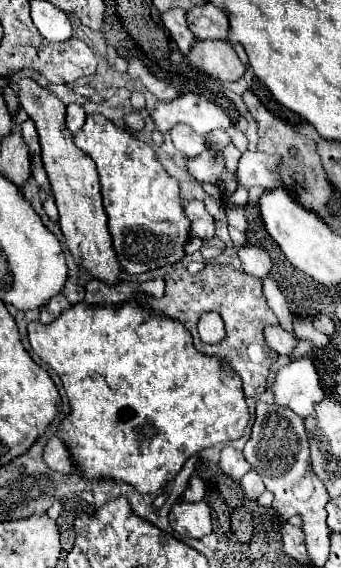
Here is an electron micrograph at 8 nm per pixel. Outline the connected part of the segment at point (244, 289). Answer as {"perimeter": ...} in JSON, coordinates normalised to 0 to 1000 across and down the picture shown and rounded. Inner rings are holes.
{"perimeter":[[[610,461],[587,482],[557,482],[540,468],[516,472],[510,479],[493,479],[481,486],[481,493],[487,493],[481,521],[452,525],[440,518],[422,518],[428,535],[440,542],[452,542],[457,549],[475,549],[475,553],[545,570],[545,577],[563,585],[569,609],[587,620],[628,623],[628,627],[651,630],[663,641],[674,641],[704,658],[721,697],[733,697],[733,701],[762,697],[780,687],[792,644],[815,630],[815,623],[804,623],[804,616],[786,613],[774,588],[768,588],[768,581],[780,574],[815,570],[815,560],[780,535],[780,525],[768,514],[768,493],[757,493],[721,479],[698,479],[680,468],[651,468],[651,465],[628,465],[628,461]],[[616,546],[645,549],[645,556],[663,570],[663,595],[633,606],[598,609],[592,602],[581,602],[575,567],[581,567],[587,553],[616,549]]]}

